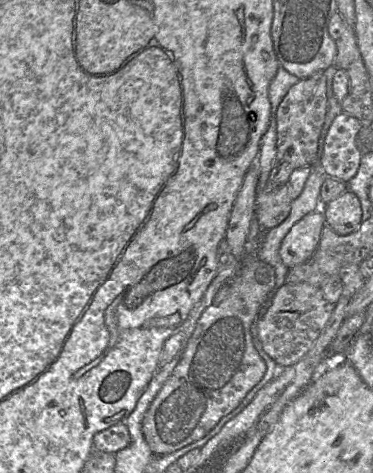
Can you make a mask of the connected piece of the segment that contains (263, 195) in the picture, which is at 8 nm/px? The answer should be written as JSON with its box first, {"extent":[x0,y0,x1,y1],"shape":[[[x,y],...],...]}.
{"extent":[255,184,293,230],"shape":[[[287,184],[274,190],[261,190],[256,195],[255,216],[264,230],[280,225],[290,214],[293,200]]]}

